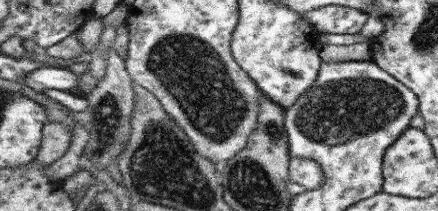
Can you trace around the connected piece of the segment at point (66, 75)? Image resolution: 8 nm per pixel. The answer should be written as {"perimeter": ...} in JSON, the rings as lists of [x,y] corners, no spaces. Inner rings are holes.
{"perimeter":[[[40,67],[23,77],[23,83],[38,92],[44,89],[60,89],[78,94],[82,92],[78,85],[78,73],[72,73],[68,68]]]}

